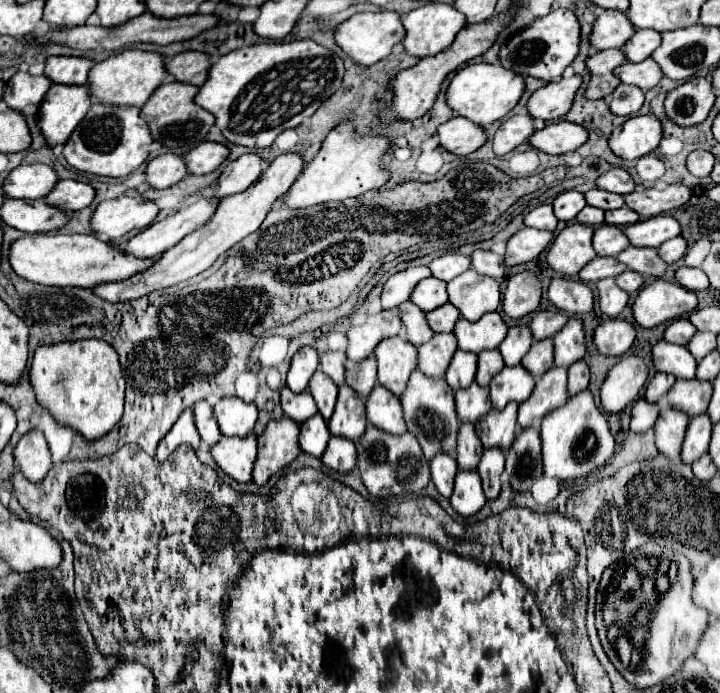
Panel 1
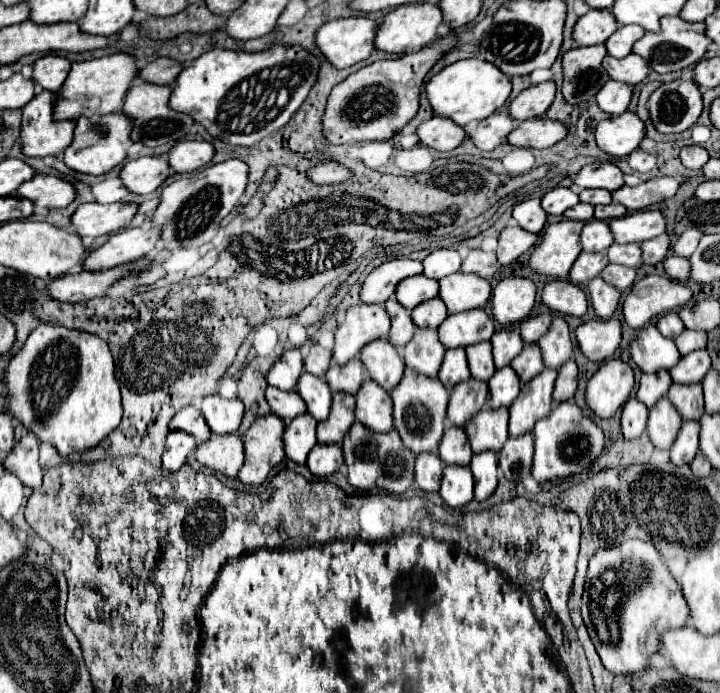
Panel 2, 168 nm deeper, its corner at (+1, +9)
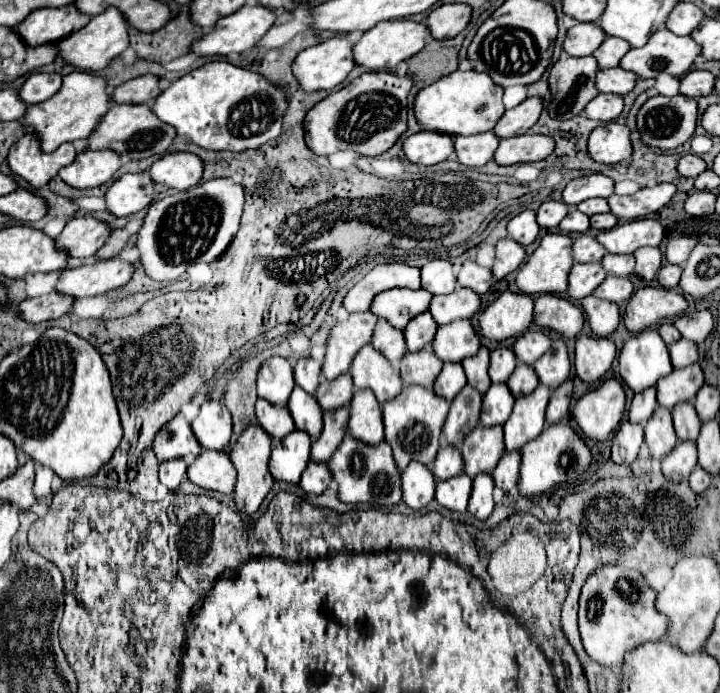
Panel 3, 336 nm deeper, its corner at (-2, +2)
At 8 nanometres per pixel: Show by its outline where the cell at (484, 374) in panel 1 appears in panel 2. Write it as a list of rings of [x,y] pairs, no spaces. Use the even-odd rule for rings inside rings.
[[[479,342],[479,344],[467,346],[465,352],[467,352],[471,376],[487,382],[495,372],[495,362],[493,362],[493,356],[491,356],[491,342]]]

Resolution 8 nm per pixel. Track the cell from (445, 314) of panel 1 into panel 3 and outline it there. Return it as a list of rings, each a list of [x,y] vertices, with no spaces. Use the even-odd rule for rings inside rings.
[[[428,311],[416,315],[404,329],[404,339],[406,339],[408,351],[418,351],[418,349],[430,345],[432,337],[436,335],[436,329],[438,329],[438,325],[432,321],[432,315]]]

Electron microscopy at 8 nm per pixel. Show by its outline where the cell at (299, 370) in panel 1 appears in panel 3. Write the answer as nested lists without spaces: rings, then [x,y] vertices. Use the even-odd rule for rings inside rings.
[[[270,357],[258,371],[258,397],[272,405],[286,405],[294,389],[292,367],[284,357]]]

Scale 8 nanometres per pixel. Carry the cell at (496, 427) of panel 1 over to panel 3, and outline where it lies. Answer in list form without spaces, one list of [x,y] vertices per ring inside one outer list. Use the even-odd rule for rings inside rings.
[[[478,425],[472,433],[466,435],[462,443],[462,459],[464,459],[464,473],[468,477],[476,477],[480,473],[492,473],[496,461],[506,453],[502,427],[484,429]]]

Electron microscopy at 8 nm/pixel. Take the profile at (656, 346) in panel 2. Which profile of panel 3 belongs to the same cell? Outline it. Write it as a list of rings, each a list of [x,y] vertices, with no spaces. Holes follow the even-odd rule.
[[[646,329],[624,343],[618,357],[618,373],[634,393],[672,373],[668,347],[656,329]]]

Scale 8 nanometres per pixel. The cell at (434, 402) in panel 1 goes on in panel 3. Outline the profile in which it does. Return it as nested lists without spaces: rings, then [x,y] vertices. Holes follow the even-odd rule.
[[[412,385],[402,389],[398,397],[382,405],[382,419],[384,419],[384,441],[392,447],[392,455],[396,467],[404,471],[410,461],[420,461],[422,465],[432,465],[438,453],[438,439],[442,433],[442,425],[448,415],[448,401],[436,397],[430,389],[420,389],[420,385]]]

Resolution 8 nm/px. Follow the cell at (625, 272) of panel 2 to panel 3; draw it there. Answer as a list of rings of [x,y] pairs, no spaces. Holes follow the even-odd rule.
[[[608,275],[602,281],[602,285],[594,289],[592,295],[598,297],[598,299],[606,299],[606,301],[612,301],[612,303],[620,305],[620,303],[630,299],[630,295],[632,295],[632,283],[626,277],[612,277],[612,275]]]

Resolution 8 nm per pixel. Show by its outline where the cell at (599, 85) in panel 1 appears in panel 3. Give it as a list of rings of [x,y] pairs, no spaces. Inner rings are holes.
[[[568,57],[564,61],[556,61],[548,75],[548,85],[552,99],[548,103],[548,115],[552,119],[572,119],[584,105],[594,99],[598,65],[594,57]]]

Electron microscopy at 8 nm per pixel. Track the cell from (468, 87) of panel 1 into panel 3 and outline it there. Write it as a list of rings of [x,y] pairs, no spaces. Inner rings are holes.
[[[460,71],[442,77],[440,81],[424,87],[414,97],[414,115],[424,131],[436,131],[444,135],[476,135],[492,131],[496,121],[504,113],[502,89],[486,73]]]

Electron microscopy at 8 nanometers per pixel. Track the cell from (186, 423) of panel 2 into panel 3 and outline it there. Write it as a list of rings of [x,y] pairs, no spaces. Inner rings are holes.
[[[178,413],[164,425],[164,429],[158,431],[152,441],[152,451],[156,453],[158,461],[184,459],[186,463],[192,463],[200,455],[200,445],[196,445],[190,423],[184,419],[182,413]]]

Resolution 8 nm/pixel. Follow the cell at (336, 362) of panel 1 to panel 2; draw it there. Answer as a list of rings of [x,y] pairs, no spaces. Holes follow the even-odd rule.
[[[313,344],[309,348],[309,354],[305,356],[305,370],[315,376],[323,376],[325,370],[329,370],[331,360],[333,360],[333,350],[327,350],[327,348],[321,348],[319,344]]]

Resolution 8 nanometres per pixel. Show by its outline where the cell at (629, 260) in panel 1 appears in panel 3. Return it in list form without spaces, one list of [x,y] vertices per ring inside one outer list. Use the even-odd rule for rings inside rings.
[[[606,255],[600,265],[606,269],[608,275],[618,275],[618,277],[630,277],[634,269],[634,257],[620,257],[620,255]]]

